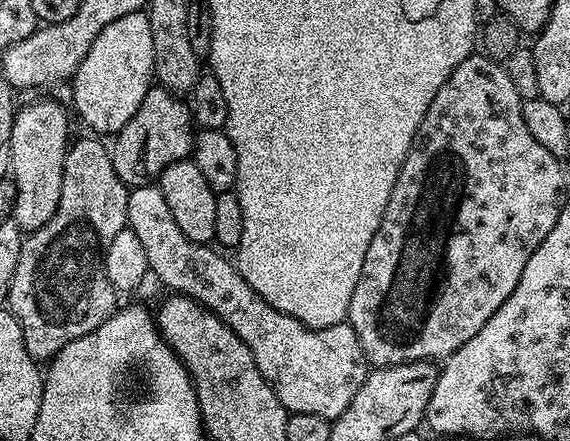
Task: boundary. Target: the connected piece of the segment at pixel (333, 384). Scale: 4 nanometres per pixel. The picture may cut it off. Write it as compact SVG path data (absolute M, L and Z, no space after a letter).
M160 186L132 188L127 197L125 218L128 230L133 231L143 244L143 253L147 253L147 265L152 278L157 278L163 286L169 287L165 289L170 292L191 297L208 311L214 311L240 337L243 345L251 349L251 357L255 357L259 373L263 373L286 411L295 415L311 413L315 417L332 421L340 417L347 405L351 405L351 397L359 393L359 385L363 385L363 381L369 376L371 364L363 353L363 345L359 345L355 329L348 322L336 323L330 327L305 327L295 317L275 309L263 297L259 297L259 293L255 293L251 285L247 285L236 266L220 255L220 250L212 251L212 246L192 243L187 238L183 229L179 229L175 217L171 217L171 209L167 209L167 201Z

